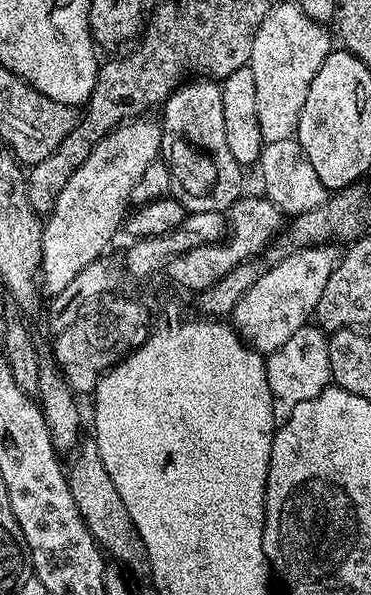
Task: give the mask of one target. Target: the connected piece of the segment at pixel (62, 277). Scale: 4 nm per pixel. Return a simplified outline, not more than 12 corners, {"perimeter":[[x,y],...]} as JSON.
{"perimeter":[[143,114],[80,162],[42,225],[40,288],[58,294],[123,227],[162,150]]}

